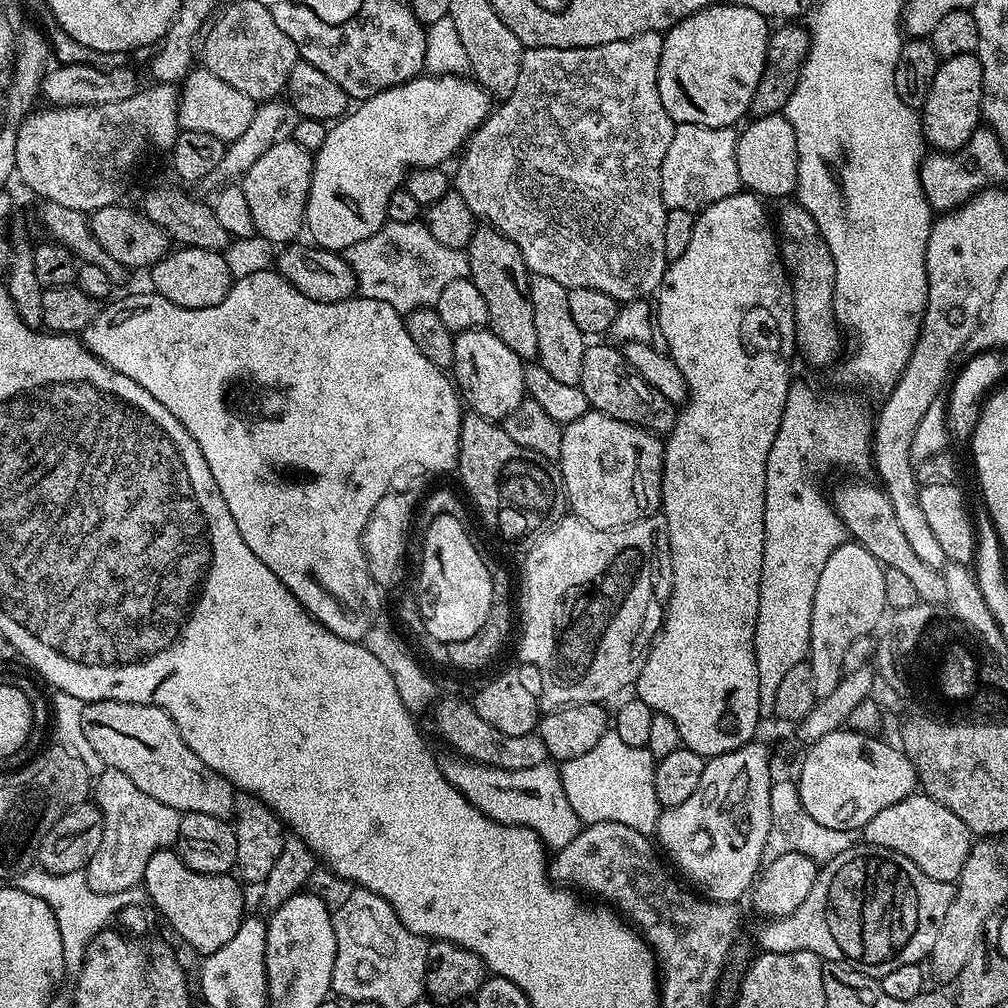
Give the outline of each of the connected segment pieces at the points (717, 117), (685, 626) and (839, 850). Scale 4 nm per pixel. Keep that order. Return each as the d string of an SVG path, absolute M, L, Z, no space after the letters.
M714 2L669 28L663 33L662 58L658 62L658 94L666 114L676 124L711 128L739 125L749 115L754 90L758 90L769 35L768 17L738 2Z
M741 190L730 198L722 198L697 215L694 234L690 246L682 253L682 258L671 261L664 270L664 283L658 289L654 300L654 324L658 336L664 339L663 347L669 358L682 370L682 378L688 387L687 403L679 409L676 424L672 427L664 446L664 473L662 474L662 494L660 502L662 515L668 527L670 558L672 559L672 590L667 593L664 610L664 623L652 642L646 662L638 674L634 685L635 699L646 702L652 711L674 718L678 734L682 734L683 747L694 750L700 756L711 758L738 750L744 744L753 743L756 727L760 724L760 695L758 694L758 662L754 658L754 630L758 622L758 590L762 578L762 554L764 553L764 511L766 510L766 458L782 414L786 410L788 389L794 383L792 377L792 355L797 355L796 323L794 322L794 294L792 281L784 269L784 259L780 256L778 232L768 221L765 201L755 192Z
M776 780L772 783L770 800L771 822L770 831L766 836L763 847L764 864L774 862L785 854L806 854L817 864L825 864L844 853L852 846L851 833L833 830L822 823L815 821L802 806L800 793L795 781L786 782Z

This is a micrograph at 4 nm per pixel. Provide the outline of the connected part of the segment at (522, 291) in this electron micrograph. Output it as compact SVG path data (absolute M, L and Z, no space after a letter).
M478 226L468 247L468 276L486 298L487 327L492 329L518 358L525 362L538 357L538 333L534 330L534 310L528 297L530 273L518 246L491 226Z

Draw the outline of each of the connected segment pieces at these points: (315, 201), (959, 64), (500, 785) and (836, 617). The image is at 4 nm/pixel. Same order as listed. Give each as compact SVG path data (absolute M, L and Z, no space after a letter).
M421 74L415 80L407 80L404 84L374 94L369 100L359 101L329 127L326 142L322 142L314 154L310 194L304 215L307 235L312 235L309 237L319 247L338 253L354 246L354 242L362 242L362 238L370 238L370 234L374 234L388 220L386 206L390 202L390 194L401 188L410 170L419 170L425 165L438 168L445 163L443 160L450 159L452 155L455 157L468 137L488 119L488 103L490 97L487 90L464 74Z
M958 54L949 60L941 59L930 94L926 94L926 102L919 113L927 147L937 152L957 152L981 127L981 102L982 66L976 55Z
M463 758L452 759L456 760L443 761L444 776L482 815L500 824L521 824L523 828L534 830L548 850L566 847L580 833L582 822L570 806L570 798L566 798L560 770L555 763L530 766L530 770L502 770Z
M845 542L822 566L822 575L818 578L818 590L814 590L814 610L810 618L810 646L807 664L810 666L810 678L814 682L814 694L819 698L834 694L834 686L846 675L842 666L842 657L854 638L867 636L872 627L886 612L886 585L882 583L884 565L860 544Z

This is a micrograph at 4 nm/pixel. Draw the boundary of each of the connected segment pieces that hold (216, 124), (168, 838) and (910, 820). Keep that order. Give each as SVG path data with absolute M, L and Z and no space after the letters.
M203 66L193 67L178 88L178 118L181 129L185 132L214 134L214 138L225 142L244 133L246 126L250 126L250 118L254 118L257 107L257 101L246 98L242 90L234 90L234 86L222 82L218 74Z
M105 767L94 780L94 803L100 808L104 819L102 842L90 858L86 875L88 885L95 892L111 894L135 889L146 874L146 862L163 848L172 848L178 838L181 813L170 806L162 806L158 798L150 798L122 770Z
M913 794L902 798L902 802L894 802L894 806L886 806L886 810L874 814L874 818L870 818L870 822L866 822L862 836L864 836L865 845L894 850L898 854L910 858L910 862L914 862L914 866L918 866L918 870L922 870L922 874L926 874L930 878L938 878L938 882L959 880L962 866L966 866L966 858L974 843L974 833L968 829L966 822L962 822L962 818L958 818L958 814L946 810L946 806L942 806L942 802L923 794Z

